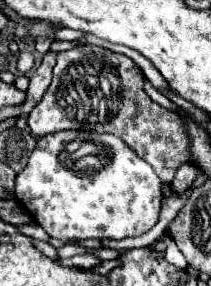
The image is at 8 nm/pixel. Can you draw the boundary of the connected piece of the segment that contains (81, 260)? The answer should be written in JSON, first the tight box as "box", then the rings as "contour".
{"box":[57,255,102,270],"contour":[[[75,255],[71,258],[59,258],[57,262],[64,267],[80,267],[85,270],[99,265],[102,260],[92,255]]]}

